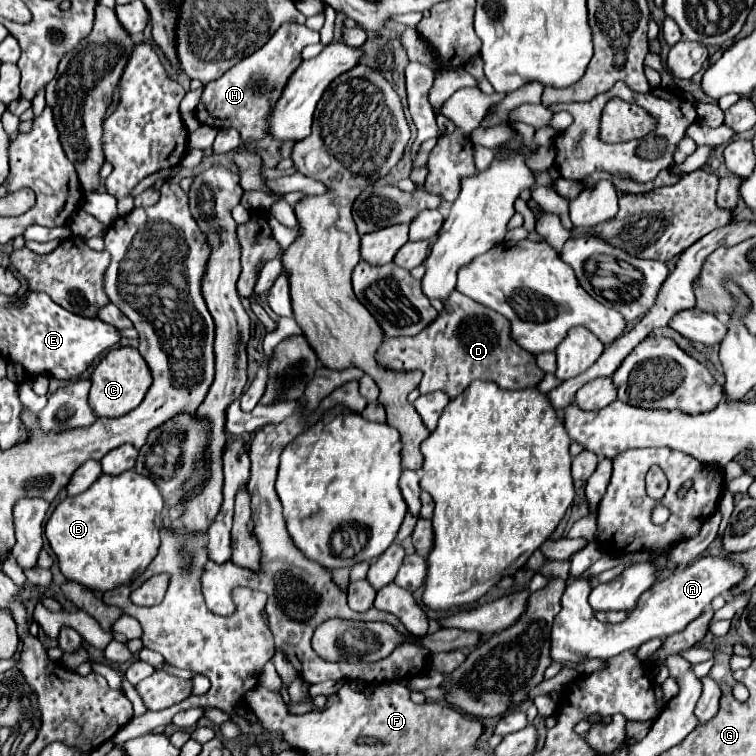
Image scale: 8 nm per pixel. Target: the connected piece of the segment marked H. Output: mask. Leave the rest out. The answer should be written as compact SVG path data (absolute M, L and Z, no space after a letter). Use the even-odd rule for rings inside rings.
M285 23L277 33L253 55L245 61L239 61L233 69L229 69L223 77L211 81L203 89L201 103L195 109L195 115L201 125L209 125L215 129L235 127L241 133L241 141L259 141L267 133L267 113L273 107L273 101L281 95L289 75L301 63L301 49L305 45L319 43L319 33L309 29L307 25Z

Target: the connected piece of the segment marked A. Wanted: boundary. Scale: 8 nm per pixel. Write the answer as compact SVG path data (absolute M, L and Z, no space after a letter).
M703 555L697 557L685 569L675 569L667 579L659 579L651 589L647 589L639 597L639 605L631 611L631 615L617 625L599 623L593 615L591 605L587 603L591 585L589 579L579 579L571 583L561 597L561 611L555 617L551 631L551 657L557 663L581 661L581 659L609 659L627 649L635 649L653 637L669 637L673 633L683 631L691 621L695 621L707 605L717 595L729 593L745 579L745 567L741 563L731 561L729 557Z

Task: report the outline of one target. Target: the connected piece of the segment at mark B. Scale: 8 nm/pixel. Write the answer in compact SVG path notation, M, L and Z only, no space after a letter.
M87 461L75 471L67 485L73 497L55 507L45 525L45 535L67 579L107 591L131 583L157 555L163 497L149 477L137 475L133 469L121 475L99 475L99 461Z

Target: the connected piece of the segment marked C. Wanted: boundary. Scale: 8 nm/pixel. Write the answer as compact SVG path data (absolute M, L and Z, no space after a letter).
M117 347L111 349L95 367L91 375L91 389L87 401L95 417L109 417L109 419L123 417L135 407L139 407L149 385L151 385L151 373L149 367L145 365L145 359L139 355L139 351L131 347Z

